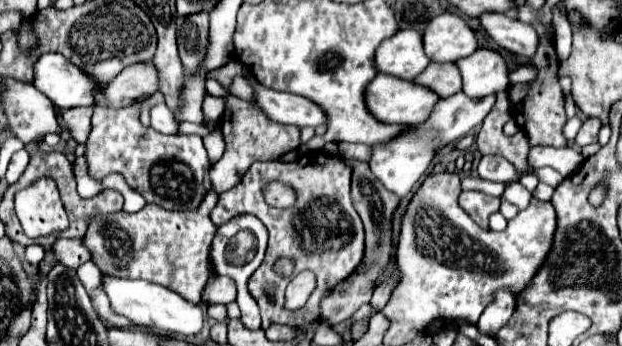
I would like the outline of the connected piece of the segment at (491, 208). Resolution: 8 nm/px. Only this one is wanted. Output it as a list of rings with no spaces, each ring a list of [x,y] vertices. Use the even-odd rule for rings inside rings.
[[[462,191],[460,207],[482,227],[488,229],[488,217],[500,209],[500,199],[478,191]]]

